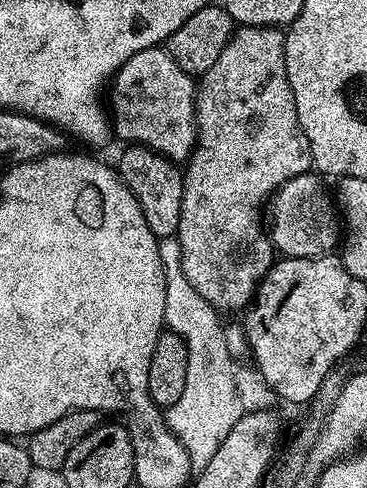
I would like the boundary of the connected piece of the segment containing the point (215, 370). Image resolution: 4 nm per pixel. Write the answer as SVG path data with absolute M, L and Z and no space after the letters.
M221 315L214 319L214 326L208 332L181 332L188 336L188 378L180 399L165 409L166 422L176 438L183 443L190 455L190 467L201 470L212 462L220 442L228 438L232 426L240 422L244 413L242 396L238 393L238 376L234 373L236 362L228 354L226 330Z

